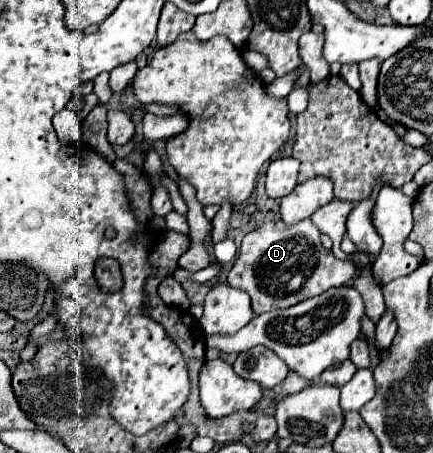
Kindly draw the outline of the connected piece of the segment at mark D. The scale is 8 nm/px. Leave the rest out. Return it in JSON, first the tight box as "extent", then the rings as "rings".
{"extent":[228,219,356,315],"rings":[[[310,219],[296,225],[270,221],[242,239],[238,257],[228,273],[228,285],[246,291],[252,299],[254,315],[260,315],[272,309],[292,307],[328,291],[330,287],[346,285],[354,275],[356,267],[350,261],[336,259],[332,251],[322,245],[320,231]]]}

